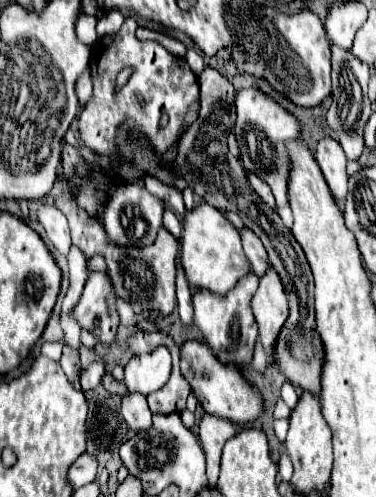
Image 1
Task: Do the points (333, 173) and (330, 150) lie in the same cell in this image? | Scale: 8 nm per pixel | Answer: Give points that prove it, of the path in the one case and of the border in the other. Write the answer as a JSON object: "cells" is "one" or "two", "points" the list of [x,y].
{"cells":"one","points":[[335,173]]}

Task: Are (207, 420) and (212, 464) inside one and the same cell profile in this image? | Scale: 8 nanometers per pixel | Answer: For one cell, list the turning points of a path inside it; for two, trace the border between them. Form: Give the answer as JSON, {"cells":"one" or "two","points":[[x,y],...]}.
{"cells":"one","points":[[210,442]]}

